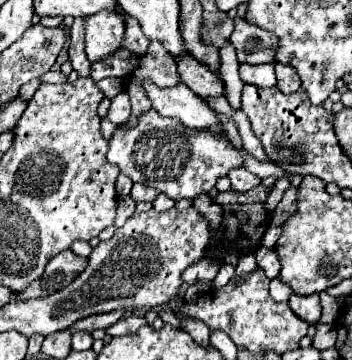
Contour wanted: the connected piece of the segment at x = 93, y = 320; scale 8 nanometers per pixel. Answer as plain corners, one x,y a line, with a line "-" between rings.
112,311
108,315
90,315
86,319
80,319
78,323
74,323
70,327
70,333
76,333
76,331
96,331
96,329
108,329
110,325
114,325
126,311

